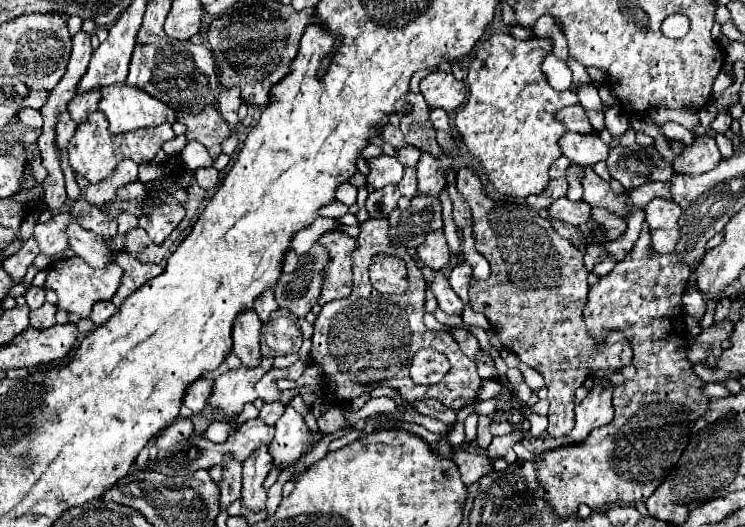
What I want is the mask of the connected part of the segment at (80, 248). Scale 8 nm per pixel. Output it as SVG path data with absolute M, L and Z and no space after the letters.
M76 222L68 224L66 234L68 234L70 250L74 250L80 258L84 258L90 266L96 266L96 268L110 264L112 262L110 254L122 250L122 244L124 244L124 236L114 236L112 240L104 240L102 236L84 230Z

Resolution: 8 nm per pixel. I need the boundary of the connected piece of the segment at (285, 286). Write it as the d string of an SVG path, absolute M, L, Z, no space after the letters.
M314 244L306 256L300 256L296 272L282 274L274 290L276 304L298 318L304 318L310 312L310 308L318 302L322 270L326 262L326 250L320 244Z

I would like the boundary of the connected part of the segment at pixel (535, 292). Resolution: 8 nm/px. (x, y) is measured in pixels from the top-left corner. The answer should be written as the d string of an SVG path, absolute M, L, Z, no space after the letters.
M460 168L456 174L456 190L464 196L466 204L472 210L474 218L474 238L476 238L476 250L484 254L484 258L490 262L492 274L488 280L470 280L470 304L474 312L484 314L494 330L498 332L502 344L516 352L522 362L536 368L548 386L548 434L552 438L566 438L568 430L572 430L574 422L574 390L582 386L584 380L590 378L590 374L602 371L612 371L624 368L632 362L632 346L624 338L621 331L610 332L602 344L594 342L590 334L584 328L582 308L586 304L588 294L588 270L582 262L582 252L572 246L566 238L562 238L554 226L544 220L542 216L536 216L536 208L526 208L524 204L516 202L502 202L492 200L484 192L484 184L480 176L474 172L474 168Z

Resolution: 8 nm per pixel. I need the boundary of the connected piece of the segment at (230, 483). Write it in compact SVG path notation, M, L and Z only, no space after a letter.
M230 456L224 462L224 476L220 482L220 510L228 510L232 502L240 498L242 490L242 464Z

